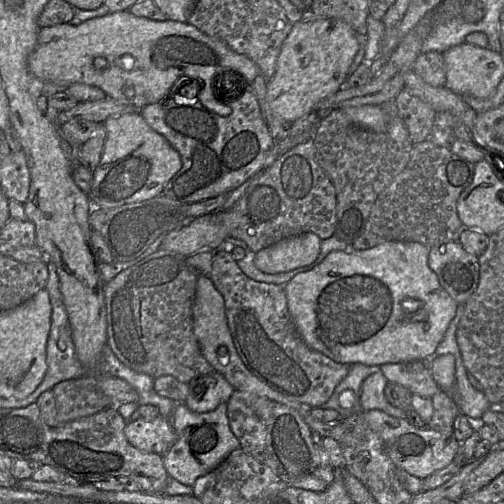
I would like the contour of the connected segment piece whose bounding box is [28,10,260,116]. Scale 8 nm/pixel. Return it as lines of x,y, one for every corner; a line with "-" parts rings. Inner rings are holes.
128,10
110,12
79,25
64,23
41,28
36,47
28,58
28,68
37,78
61,88
74,83
96,86
105,92
105,97
139,109
159,101
180,78
183,78
183,84
189,88
190,83
193,88
197,86
198,101
221,116
231,113
231,107
223,100
227,92
219,94
223,82
228,86
230,80
234,82
234,78
242,77
248,84
252,84
260,74
258,66
250,58
231,50
221,40
206,35
193,25
169,19
156,21
137,17

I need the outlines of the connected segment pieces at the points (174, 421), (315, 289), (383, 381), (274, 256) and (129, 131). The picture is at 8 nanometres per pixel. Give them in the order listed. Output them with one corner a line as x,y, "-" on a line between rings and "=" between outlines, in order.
178,403
168,418
177,435
171,448
162,455
162,463
169,477
183,485
192,486
197,478
218,466
233,450
240,447
230,429
227,404
206,413
191,411
184,403
=
388,241
370,249
356,250
348,246
345,251
331,251
312,269
298,273
285,286
285,294
290,316
303,341
313,350
323,353
332,360
346,365
361,363
368,366
386,363
408,362
431,359
442,341
450,322
456,314
458,304
442,287
436,273
429,267
430,248
425,244
413,241
=
381,371
369,375
363,381
360,394
362,410
369,411
378,409
391,416
404,418
404,410
390,404
385,397
384,389
387,383
388,380
=
311,232
282,239
255,254
254,264
262,272
277,274
308,266
319,255
321,238
=
139,112
112,115
102,123
106,138
88,197
93,208
116,208
161,195
164,185
180,170
181,156
167,139
154,131

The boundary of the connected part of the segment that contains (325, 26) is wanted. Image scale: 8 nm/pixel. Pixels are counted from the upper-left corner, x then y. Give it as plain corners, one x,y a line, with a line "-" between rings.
327,18
293,24
281,46
276,72
267,80
268,106
291,123
315,111
319,101
345,85
358,50
357,32
342,20

